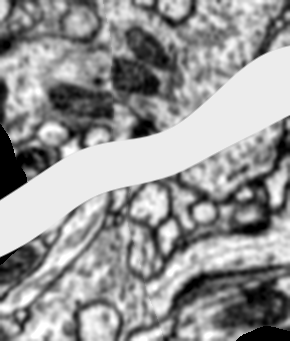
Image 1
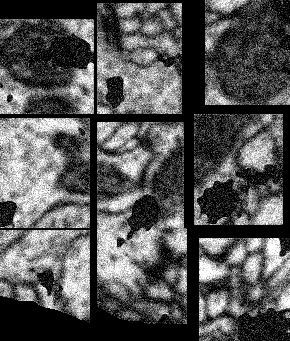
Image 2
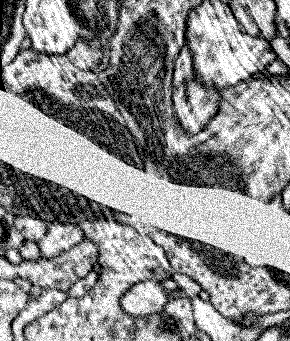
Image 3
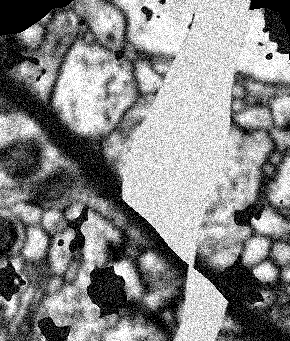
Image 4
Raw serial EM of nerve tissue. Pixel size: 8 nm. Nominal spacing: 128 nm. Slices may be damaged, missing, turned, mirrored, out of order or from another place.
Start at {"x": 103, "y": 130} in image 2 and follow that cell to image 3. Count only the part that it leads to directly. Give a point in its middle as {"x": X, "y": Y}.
{"x": 146, "y": 299}

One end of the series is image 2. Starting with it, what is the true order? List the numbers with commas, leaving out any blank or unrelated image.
2, 3, 4, 1

